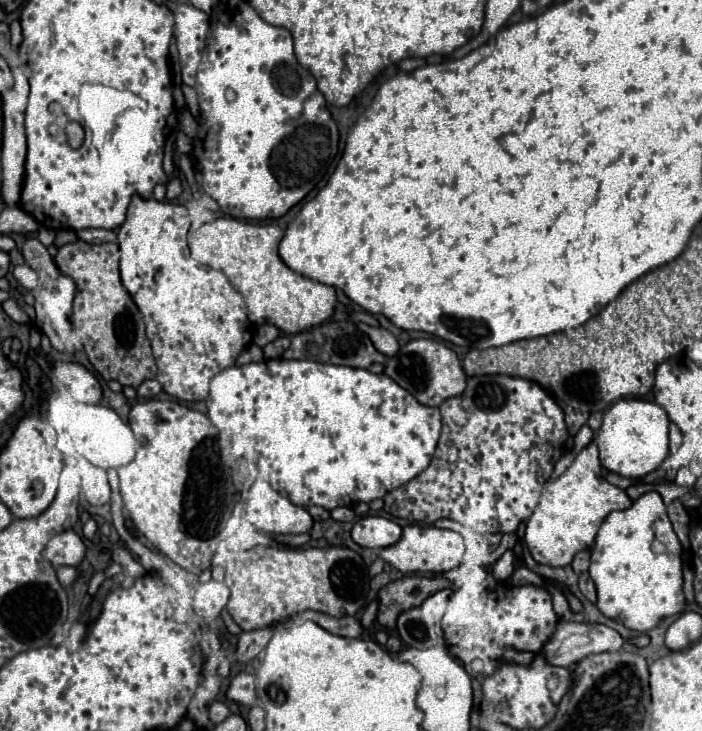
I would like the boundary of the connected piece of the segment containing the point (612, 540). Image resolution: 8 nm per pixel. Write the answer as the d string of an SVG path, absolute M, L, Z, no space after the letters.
M658 492L642 494L630 508L610 512L604 524L598 530L598 536L592 544L590 554L590 578L596 584L598 608L604 616L620 620L626 628L637 633L647 633L662 618L674 616L684 610L684 592L682 592L682 562L680 562L680 542L672 530L672 524L666 514L666 506Z

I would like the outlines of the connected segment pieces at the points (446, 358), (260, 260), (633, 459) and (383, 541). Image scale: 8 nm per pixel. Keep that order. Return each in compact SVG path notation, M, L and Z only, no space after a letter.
M418 338L404 344L394 356L386 360L384 374L390 376L398 386L406 388L420 404L426 406L440 406L444 400L460 396L466 388L466 374L456 352L430 338Z
M218 218L188 234L188 244L194 260L228 276L238 292L242 292L248 318L254 324L272 324L282 334L294 336L320 326L334 316L336 290L328 284L310 280L290 270L278 256L278 244L284 230L276 224L248 224L236 218Z
M638 398L618 400L604 412L602 426L596 432L596 446L600 450L602 466L624 478L640 478L650 474L668 456L668 426L668 414L660 404Z
M364 516L352 526L352 538L364 548L386 548L402 538L402 528L382 516Z

